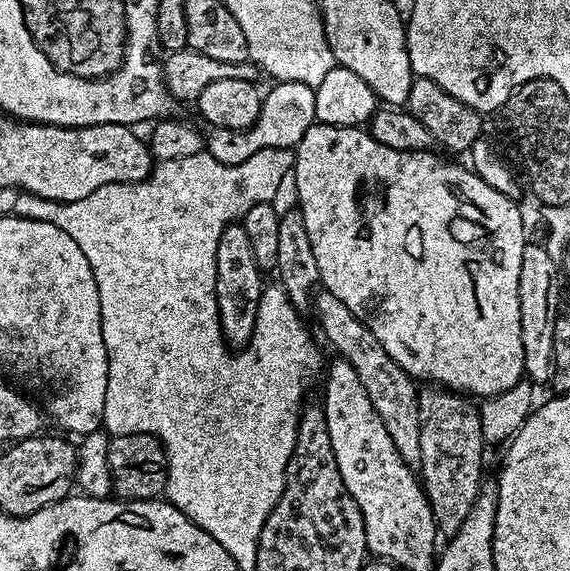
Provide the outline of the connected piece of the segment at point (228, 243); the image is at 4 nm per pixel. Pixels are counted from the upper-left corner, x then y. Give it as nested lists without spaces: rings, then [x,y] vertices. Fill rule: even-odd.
[[[239,223],[227,225],[223,235],[219,235],[219,243],[215,251],[215,299],[221,333],[230,346],[244,347],[253,337],[263,290],[261,277],[263,271],[259,263],[255,263],[255,251],[251,251],[247,231],[243,231]]]

